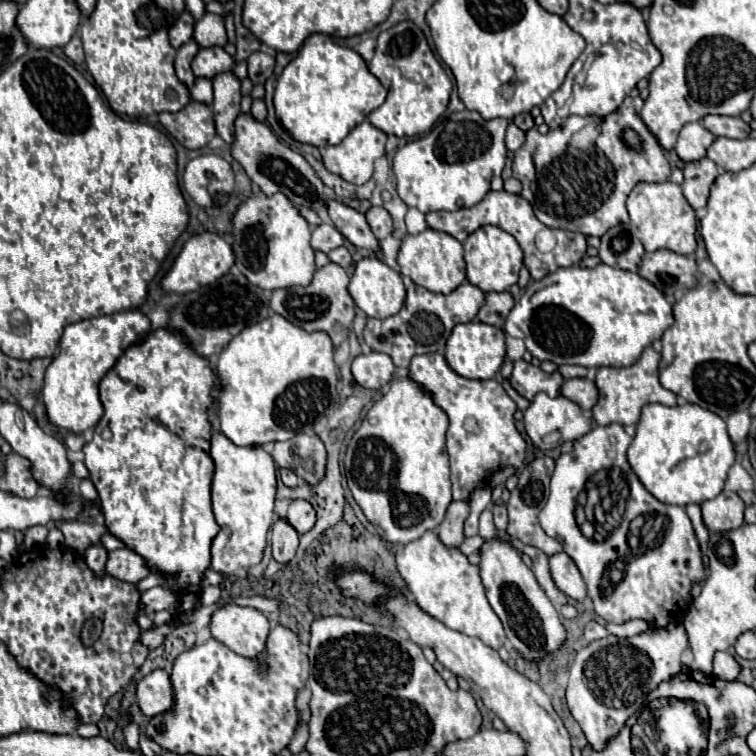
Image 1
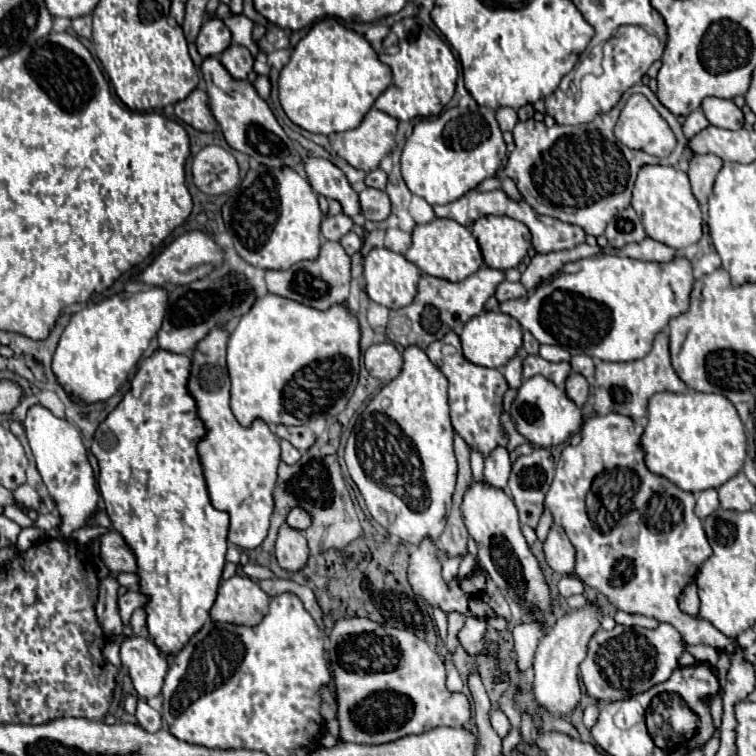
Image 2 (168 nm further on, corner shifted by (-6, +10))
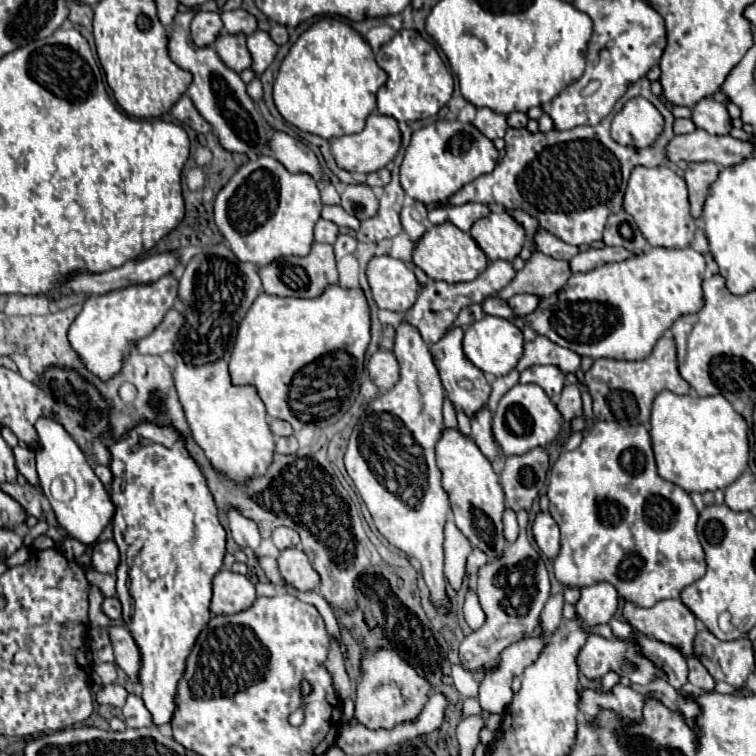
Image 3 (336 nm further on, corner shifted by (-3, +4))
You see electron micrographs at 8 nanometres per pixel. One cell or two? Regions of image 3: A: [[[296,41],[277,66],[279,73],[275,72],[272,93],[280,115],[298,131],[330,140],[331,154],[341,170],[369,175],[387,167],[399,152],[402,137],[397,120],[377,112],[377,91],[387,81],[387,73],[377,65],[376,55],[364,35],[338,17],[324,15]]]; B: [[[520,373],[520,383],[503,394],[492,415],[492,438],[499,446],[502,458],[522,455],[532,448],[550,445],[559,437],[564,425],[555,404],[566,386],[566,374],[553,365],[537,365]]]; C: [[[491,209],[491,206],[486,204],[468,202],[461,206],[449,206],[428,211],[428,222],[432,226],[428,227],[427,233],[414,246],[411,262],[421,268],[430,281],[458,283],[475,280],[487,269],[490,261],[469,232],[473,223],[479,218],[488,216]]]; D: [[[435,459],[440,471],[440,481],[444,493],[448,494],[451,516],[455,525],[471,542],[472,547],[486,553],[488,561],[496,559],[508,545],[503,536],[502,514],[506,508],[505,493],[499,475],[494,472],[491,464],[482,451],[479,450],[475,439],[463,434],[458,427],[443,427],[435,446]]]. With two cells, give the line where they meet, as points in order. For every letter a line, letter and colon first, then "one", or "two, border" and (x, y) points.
A: two, border (376, 112), (374, 111), (365, 120), (365, 125), (361, 131), (335, 136), (330, 140)
B: two, border (520, 383), (532, 382), (536, 384), (555, 403)
C: two, border (432, 225), (450, 221), (468, 233)
D: one

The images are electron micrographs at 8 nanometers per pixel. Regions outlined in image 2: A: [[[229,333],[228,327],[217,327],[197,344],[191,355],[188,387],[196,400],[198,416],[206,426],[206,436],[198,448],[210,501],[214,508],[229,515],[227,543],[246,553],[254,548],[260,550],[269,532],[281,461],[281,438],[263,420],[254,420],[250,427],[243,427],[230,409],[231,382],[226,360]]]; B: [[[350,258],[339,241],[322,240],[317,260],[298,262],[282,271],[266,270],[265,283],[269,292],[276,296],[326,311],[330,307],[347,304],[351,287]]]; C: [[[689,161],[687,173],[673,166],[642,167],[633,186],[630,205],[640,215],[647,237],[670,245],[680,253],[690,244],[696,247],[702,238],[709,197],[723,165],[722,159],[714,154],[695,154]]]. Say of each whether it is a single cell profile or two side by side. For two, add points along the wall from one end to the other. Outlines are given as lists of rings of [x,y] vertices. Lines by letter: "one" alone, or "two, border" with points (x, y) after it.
A: one
B: one
C: two, border (687, 173), (691, 192), (700, 209), (705, 214)

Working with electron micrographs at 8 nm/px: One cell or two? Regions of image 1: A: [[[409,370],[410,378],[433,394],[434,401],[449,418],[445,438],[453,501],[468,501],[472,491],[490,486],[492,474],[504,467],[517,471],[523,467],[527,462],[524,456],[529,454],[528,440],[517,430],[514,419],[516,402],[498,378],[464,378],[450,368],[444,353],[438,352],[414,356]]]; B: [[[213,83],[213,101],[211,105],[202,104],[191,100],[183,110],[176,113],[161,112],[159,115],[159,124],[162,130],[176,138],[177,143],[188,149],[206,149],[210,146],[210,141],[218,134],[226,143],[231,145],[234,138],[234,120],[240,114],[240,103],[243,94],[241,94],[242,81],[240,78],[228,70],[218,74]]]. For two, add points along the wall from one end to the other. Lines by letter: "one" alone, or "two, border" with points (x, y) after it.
A: one
B: two, border (211, 105), (210, 109), (214, 128), (217, 133)

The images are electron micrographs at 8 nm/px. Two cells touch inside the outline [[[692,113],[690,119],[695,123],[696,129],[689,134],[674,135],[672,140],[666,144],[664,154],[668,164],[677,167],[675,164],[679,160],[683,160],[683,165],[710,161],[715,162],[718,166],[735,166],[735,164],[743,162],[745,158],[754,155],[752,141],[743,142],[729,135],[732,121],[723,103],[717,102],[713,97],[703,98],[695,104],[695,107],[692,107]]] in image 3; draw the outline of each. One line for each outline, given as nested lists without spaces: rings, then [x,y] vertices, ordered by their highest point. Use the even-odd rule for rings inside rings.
[[[713,97],[699,100],[692,107],[691,121],[696,129],[705,130],[711,135],[729,135],[732,129],[731,118],[723,103],[717,102]]]
[[[695,129],[689,134],[674,135],[672,140],[666,144],[664,150],[668,164],[677,167],[675,164],[679,160],[683,160],[682,164],[699,163],[699,162],[715,162],[718,166],[735,166],[743,162],[745,158],[754,155],[752,149],[752,141],[742,141],[732,138],[731,135],[711,135],[705,130]]]

